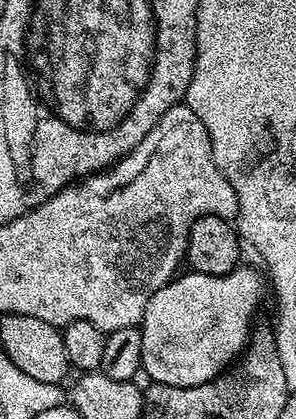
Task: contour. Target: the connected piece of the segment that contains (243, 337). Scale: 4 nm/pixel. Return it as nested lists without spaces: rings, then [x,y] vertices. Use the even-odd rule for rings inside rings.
[[[238,265],[236,270],[219,276],[181,272],[163,288],[159,288],[155,296],[151,296],[139,327],[142,336],[140,369],[144,376],[146,374],[149,377],[150,383],[191,388],[225,373],[241,357],[245,347],[249,345],[251,331],[255,326],[253,313],[256,312],[265,290],[267,294],[266,279],[261,279],[251,267],[245,265]]]

